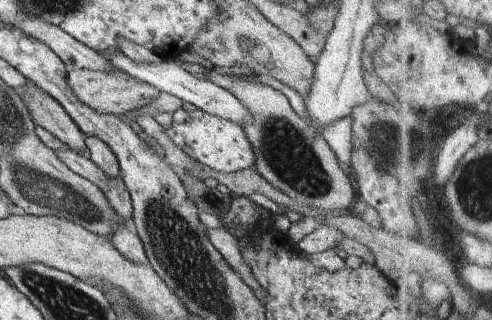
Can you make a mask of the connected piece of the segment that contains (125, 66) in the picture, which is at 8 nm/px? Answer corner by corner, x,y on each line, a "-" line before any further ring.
121,51
111,53
111,55
109,55
109,53
101,53
101,55
103,55
105,59
109,59
115,69
125,72
129,76
139,79
139,81
145,81
145,83
153,85
153,87
159,89
161,92
165,91
165,93
175,95
175,97
179,97
183,102
188,101
189,103
193,103
195,107
211,115
229,119
240,126
243,126
243,123
251,123
251,121
253,121
253,117
251,117
251,113
247,111
247,107
230,91
219,87
219,85
213,83
211,80
197,79
197,77
194,77
191,73
185,71
183,67
179,67
173,59
164,59
159,63
135,63
135,61

